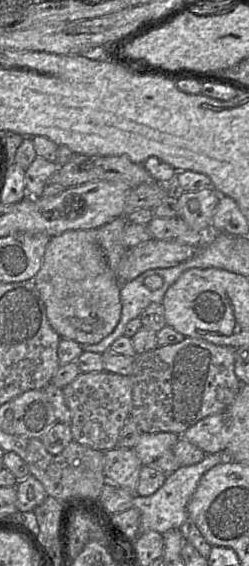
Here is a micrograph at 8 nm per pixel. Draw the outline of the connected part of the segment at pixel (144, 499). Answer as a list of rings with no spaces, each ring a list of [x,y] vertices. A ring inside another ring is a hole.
[[[225,453],[207,454],[205,458],[194,465],[184,466],[172,474],[166,474],[164,484],[150,496],[140,496],[133,493],[133,507],[140,511],[140,533],[156,531],[164,534],[172,529],[183,529],[188,523],[187,505],[202,476],[215,465],[223,461],[232,461]]]

